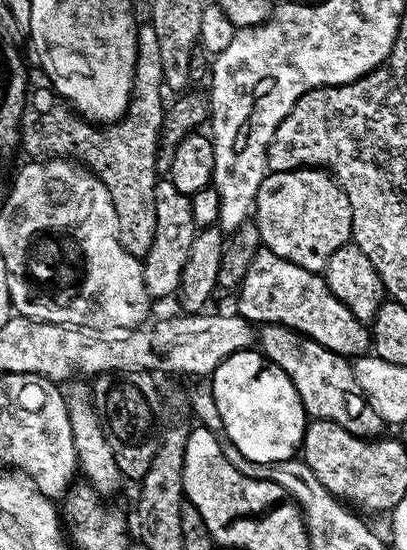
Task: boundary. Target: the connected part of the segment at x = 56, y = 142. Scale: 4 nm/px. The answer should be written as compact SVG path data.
M146 22L138 29L138 57L130 104L124 115L112 124L99 126L82 119L53 88L46 85L45 72L31 71L28 80L33 87L27 91L22 111L21 151L31 152L34 158L55 156L73 160L100 177L104 186L108 186L108 194L112 194L112 206L116 206L118 241L133 256L145 257L156 232L154 186L160 179L156 158L158 140L162 136L162 119L166 113L164 100L162 104L160 41L156 39L153 24Z

